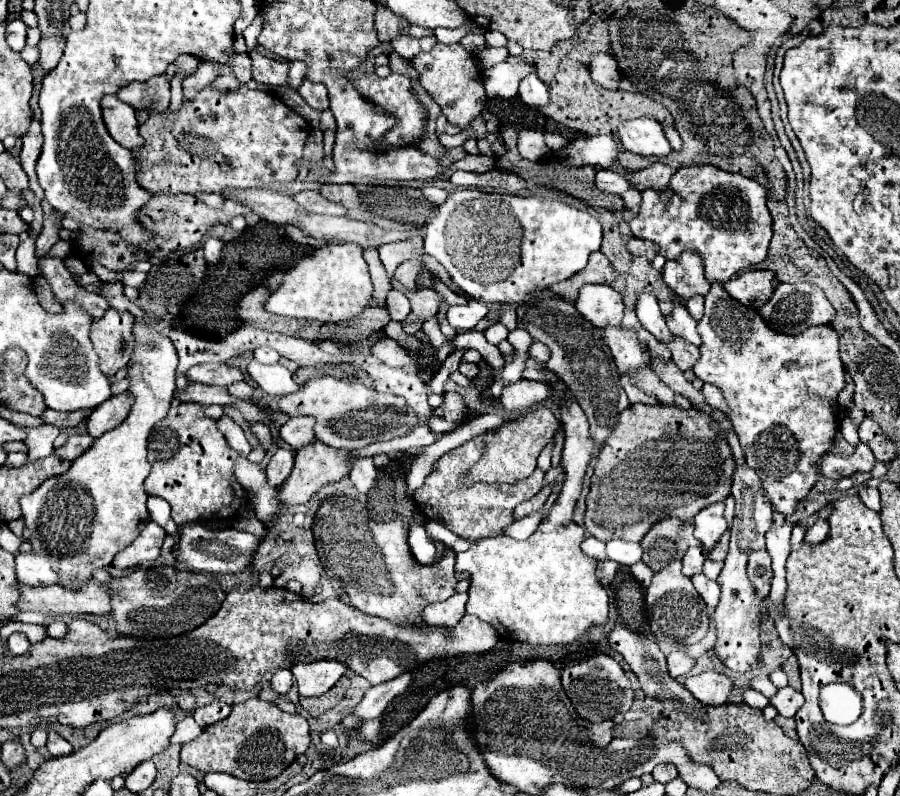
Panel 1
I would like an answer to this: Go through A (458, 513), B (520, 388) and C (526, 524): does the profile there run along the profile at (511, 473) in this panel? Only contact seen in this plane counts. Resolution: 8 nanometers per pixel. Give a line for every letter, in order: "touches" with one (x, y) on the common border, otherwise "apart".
A: touches (496, 481)
B: touches (524, 413)
C: apart

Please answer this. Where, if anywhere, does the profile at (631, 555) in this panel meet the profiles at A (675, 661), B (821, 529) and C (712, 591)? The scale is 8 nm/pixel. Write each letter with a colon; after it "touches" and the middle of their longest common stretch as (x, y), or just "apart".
A: apart
B: apart
C: apart

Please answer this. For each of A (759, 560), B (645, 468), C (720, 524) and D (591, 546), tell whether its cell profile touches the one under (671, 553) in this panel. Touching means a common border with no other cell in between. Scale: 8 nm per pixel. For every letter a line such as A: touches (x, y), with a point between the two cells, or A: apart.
A: apart
B: touches (662, 519)
C: touches (694, 535)
D: apart

